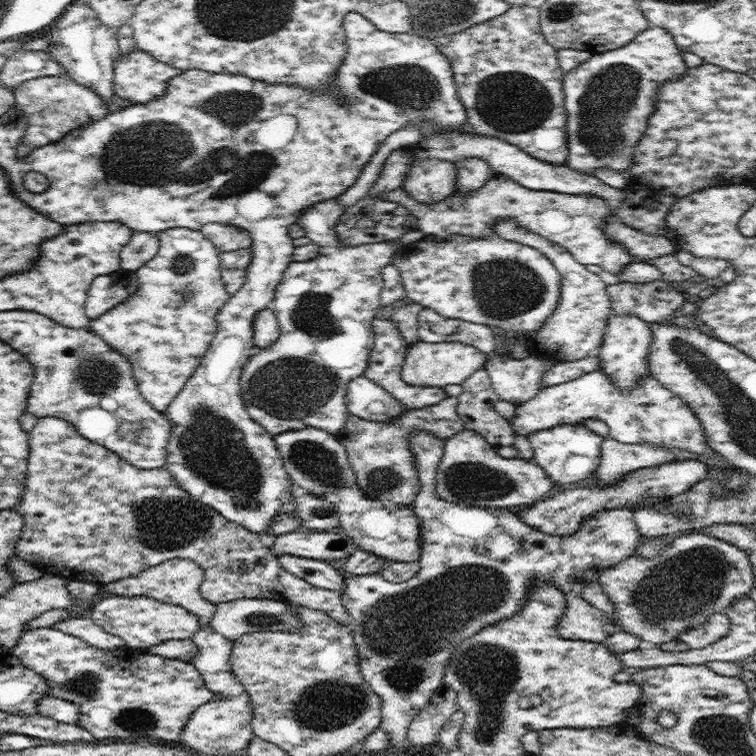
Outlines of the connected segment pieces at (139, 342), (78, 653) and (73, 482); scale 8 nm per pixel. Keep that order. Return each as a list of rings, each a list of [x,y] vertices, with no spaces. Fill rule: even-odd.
[[[174,227],[159,233],[158,254],[135,271],[139,289],[124,303],[118,304],[102,317],[91,320],[90,330],[98,334],[112,350],[122,353],[134,371],[134,380],[142,396],[160,412],[165,413],[168,405],[181,391],[188,379],[201,364],[207,348],[218,332],[216,316],[222,306],[230,300],[221,277],[221,253],[202,231],[186,227]]]
[[[54,626],[26,629],[9,653],[26,668],[45,678],[50,695],[80,706],[79,724],[91,732],[97,741],[116,738],[126,743],[179,742],[186,722],[194,710],[207,702],[221,699],[220,694],[214,694],[204,684],[198,669],[188,661],[164,658],[159,654],[147,653],[145,649],[132,650],[126,646],[102,650]]]
[[[39,418],[28,434],[30,454],[26,488],[15,507],[23,516],[16,554],[43,573],[62,575],[69,580],[86,580],[101,587],[130,578],[166,560],[189,558],[203,568],[204,579],[199,591],[214,604],[240,598],[291,602],[322,610],[344,625],[351,624],[342,602],[342,592],[316,588],[280,566],[277,554],[270,548],[276,536],[250,532],[224,518],[211,506],[190,496],[164,466],[152,470],[132,466],[118,454],[84,438],[71,422],[60,418]]]

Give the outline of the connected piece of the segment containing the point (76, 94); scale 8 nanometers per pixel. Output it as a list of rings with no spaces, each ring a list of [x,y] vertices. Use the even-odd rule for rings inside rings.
[[[66,72],[62,76],[41,76],[14,88],[15,107],[27,118],[27,129],[17,155],[25,157],[36,147],[62,140],[71,130],[85,126],[91,120],[100,120],[112,111],[112,106],[102,101],[91,88],[72,80]]]

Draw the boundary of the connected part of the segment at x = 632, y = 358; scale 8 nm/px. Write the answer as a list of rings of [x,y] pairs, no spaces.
[[[616,314],[611,316],[606,325],[604,339],[596,355],[600,357],[600,369],[619,389],[629,391],[637,382],[650,375],[649,350],[652,344],[652,323],[640,320],[634,314]]]

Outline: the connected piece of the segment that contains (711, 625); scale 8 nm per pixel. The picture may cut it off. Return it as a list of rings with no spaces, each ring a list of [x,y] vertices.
[[[716,613],[704,624],[680,632],[677,639],[688,644],[691,649],[701,649],[725,637],[729,633],[730,623],[725,613]]]

